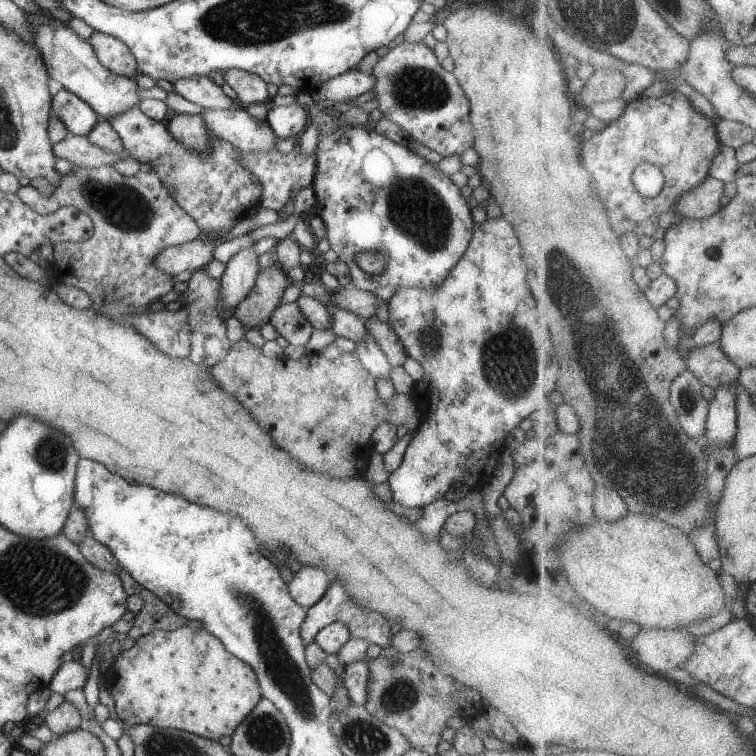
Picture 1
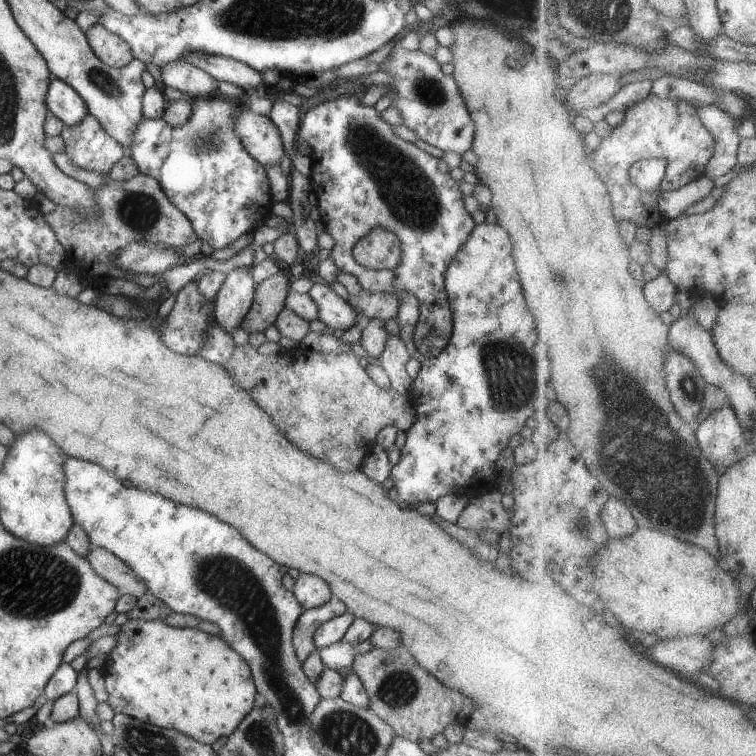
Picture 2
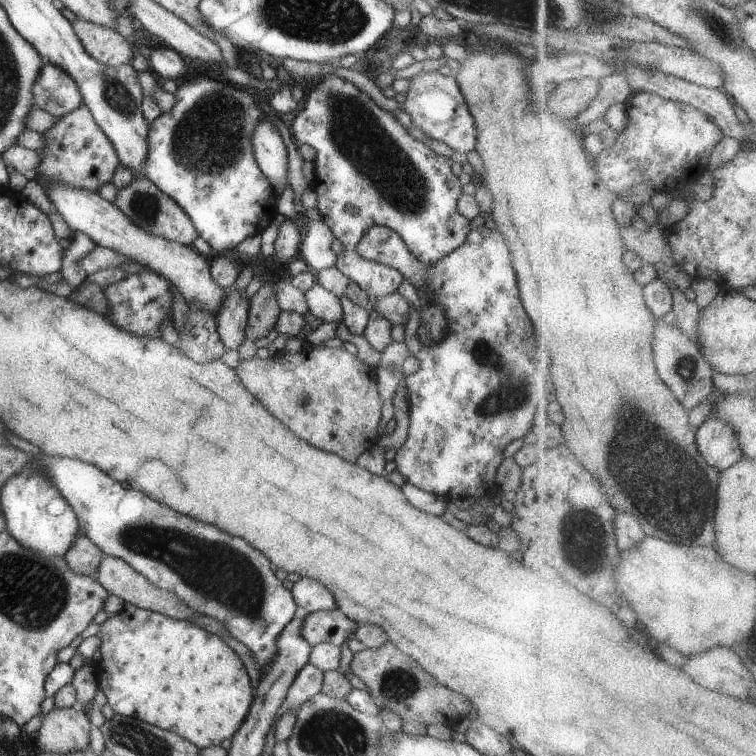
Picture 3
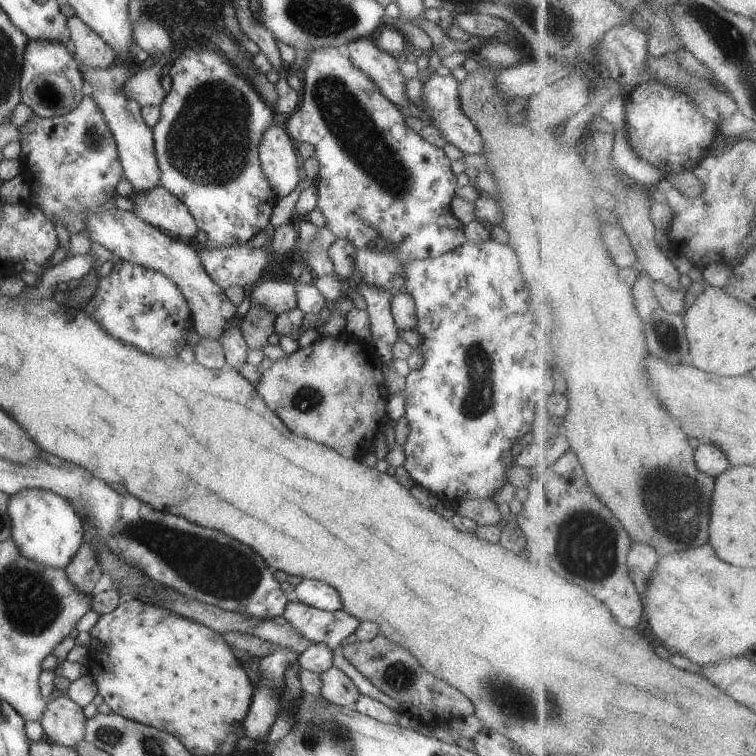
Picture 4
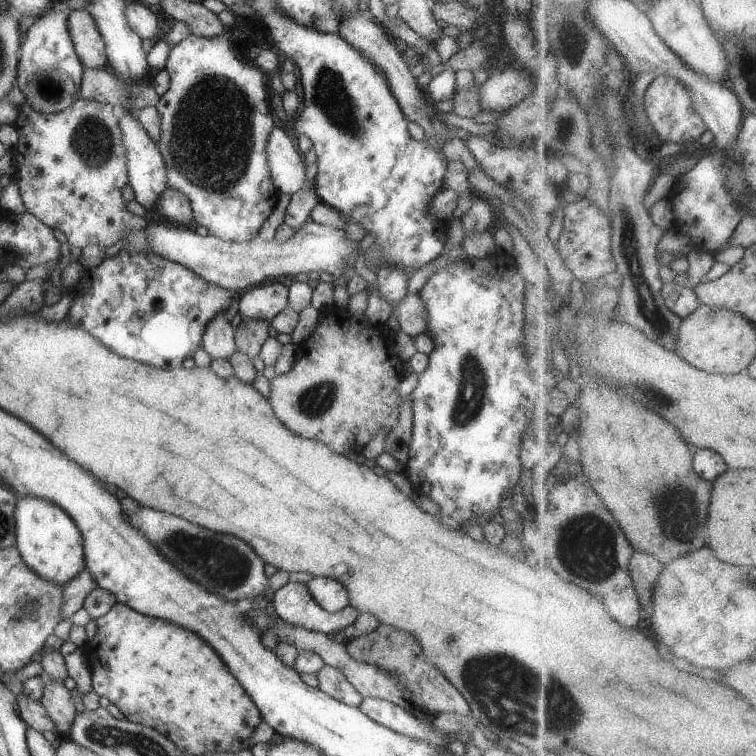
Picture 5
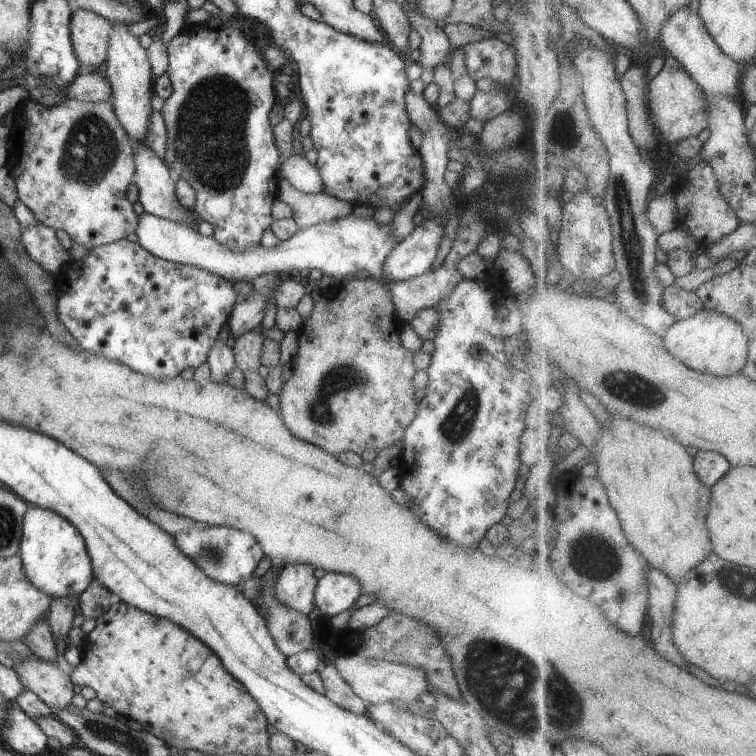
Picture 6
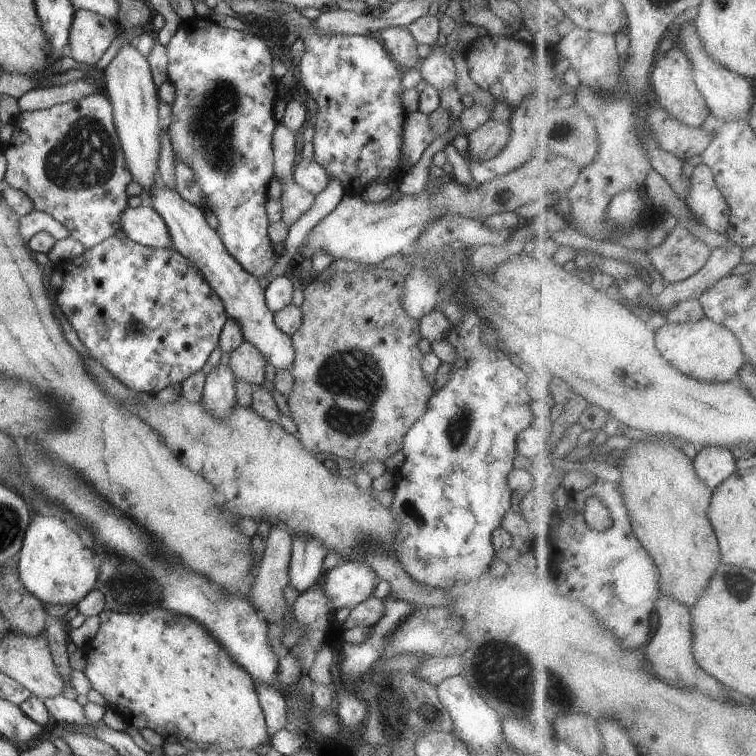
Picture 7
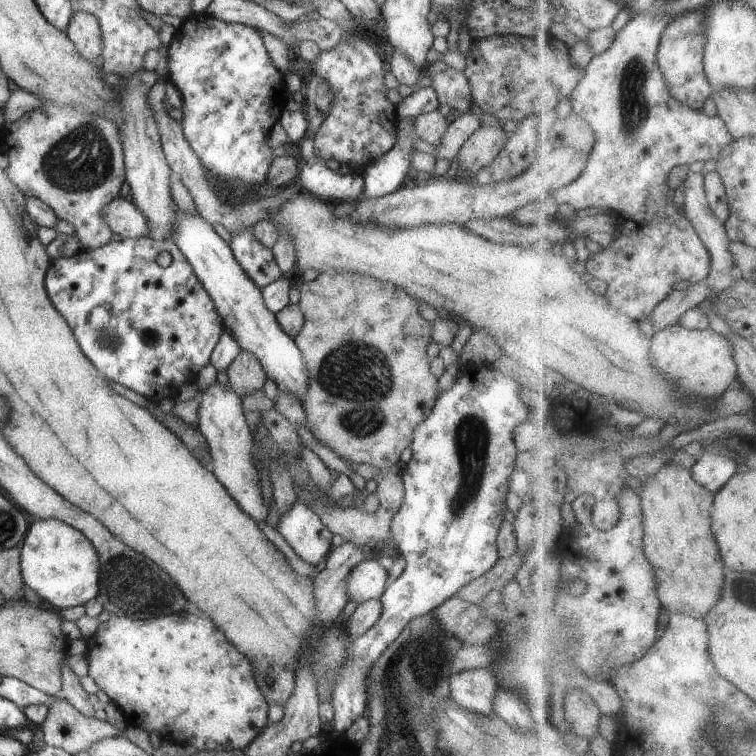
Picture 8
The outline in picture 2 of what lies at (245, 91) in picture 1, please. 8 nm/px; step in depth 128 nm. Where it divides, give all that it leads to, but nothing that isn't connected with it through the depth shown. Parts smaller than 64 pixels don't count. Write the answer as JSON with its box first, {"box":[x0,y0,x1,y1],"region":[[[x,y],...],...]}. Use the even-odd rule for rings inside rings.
{"box":[184,52,262,94],"region":[[[194,52],[194,54],[186,54],[184,60],[209,74],[214,80],[224,80],[224,82],[236,84],[238,88],[244,89],[244,94],[246,89],[255,90],[262,84],[261,72],[250,68],[243,62],[226,58],[226,56]]]}

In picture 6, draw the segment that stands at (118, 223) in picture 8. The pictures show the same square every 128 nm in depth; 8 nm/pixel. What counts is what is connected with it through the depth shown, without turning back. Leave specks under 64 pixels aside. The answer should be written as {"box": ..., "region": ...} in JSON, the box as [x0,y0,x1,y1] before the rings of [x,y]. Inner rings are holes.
{"box":[133,213,398,285],"region":[[[142,213],[138,216],[138,226],[133,238],[146,252],[167,261],[198,266],[210,274],[216,274],[228,282],[250,282],[264,274],[276,274],[281,279],[290,274],[297,275],[301,270],[322,270],[330,276],[336,285],[340,285],[344,276],[358,270],[368,270],[371,276],[382,273],[382,265],[394,246],[398,244],[392,234],[392,224],[378,224],[374,218],[364,218],[355,214],[346,214],[344,218],[334,218],[328,222],[298,229],[288,240],[280,241],[274,248],[261,244],[242,252],[234,252],[222,246],[213,236],[203,236],[190,226],[176,224],[156,215]]]}

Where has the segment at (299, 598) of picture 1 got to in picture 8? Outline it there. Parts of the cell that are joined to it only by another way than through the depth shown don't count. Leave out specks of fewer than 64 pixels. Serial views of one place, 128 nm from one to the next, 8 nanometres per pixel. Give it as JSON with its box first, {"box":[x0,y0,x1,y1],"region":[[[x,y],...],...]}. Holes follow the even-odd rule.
{"box":[346,559,391,605],"region":[[[372,559],[364,560],[358,566],[354,566],[346,582],[348,598],[358,605],[379,599],[384,594],[386,586],[391,584],[388,570],[389,565],[382,566],[379,560]]]}

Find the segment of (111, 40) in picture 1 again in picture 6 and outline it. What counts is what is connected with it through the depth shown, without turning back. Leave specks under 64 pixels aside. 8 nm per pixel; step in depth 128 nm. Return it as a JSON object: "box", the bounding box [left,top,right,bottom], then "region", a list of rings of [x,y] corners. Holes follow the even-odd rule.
{"box":[70,9,112,70],"region":[[[78,9],[70,19],[70,34],[78,62],[102,70],[107,59],[112,23],[95,12]]]}

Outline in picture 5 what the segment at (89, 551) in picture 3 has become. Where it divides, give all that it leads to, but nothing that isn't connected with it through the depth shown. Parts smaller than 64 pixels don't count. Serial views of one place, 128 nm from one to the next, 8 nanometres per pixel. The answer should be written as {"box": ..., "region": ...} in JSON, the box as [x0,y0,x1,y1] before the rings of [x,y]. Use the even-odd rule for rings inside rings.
{"box":[60,569,97,620],"region":[[[88,569],[80,570],[80,574],[66,582],[62,587],[62,606],[60,606],[60,618],[62,620],[71,620],[75,612],[83,607],[84,600],[94,588],[97,587],[96,581],[90,576]]]}

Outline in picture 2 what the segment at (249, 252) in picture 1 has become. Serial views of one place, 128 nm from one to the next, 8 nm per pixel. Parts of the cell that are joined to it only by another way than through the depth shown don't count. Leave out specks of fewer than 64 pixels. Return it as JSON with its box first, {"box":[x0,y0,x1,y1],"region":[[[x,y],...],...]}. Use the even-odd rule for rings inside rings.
{"box":[214,267,256,334],"region":[[[240,267],[226,275],[214,301],[214,316],[218,326],[232,334],[242,326],[253,302],[256,282],[248,267]]]}

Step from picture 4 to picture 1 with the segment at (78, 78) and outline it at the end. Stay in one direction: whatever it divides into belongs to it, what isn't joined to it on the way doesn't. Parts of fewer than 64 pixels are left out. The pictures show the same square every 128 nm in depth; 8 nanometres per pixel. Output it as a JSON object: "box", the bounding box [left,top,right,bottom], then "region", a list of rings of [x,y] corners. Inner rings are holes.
{"box":[51,88,98,136],"region":[[[62,88],[51,97],[51,114],[64,122],[69,134],[88,136],[98,124],[96,112],[75,94]]]}

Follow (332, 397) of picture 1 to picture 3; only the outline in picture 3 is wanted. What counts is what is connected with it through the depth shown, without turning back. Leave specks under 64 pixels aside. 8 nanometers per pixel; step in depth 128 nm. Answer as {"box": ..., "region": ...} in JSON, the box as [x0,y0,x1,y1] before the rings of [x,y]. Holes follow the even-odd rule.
{"box":[235,344,382,464],"region":[[[306,344],[295,354],[283,351],[266,359],[258,356],[246,358],[240,361],[240,366],[235,371],[246,390],[249,390],[253,398],[258,399],[274,418],[278,418],[298,438],[310,442],[316,448],[332,452],[342,460],[355,464],[361,454],[368,452],[378,442],[382,398],[378,393],[375,369],[360,361],[344,346],[332,348]]]}

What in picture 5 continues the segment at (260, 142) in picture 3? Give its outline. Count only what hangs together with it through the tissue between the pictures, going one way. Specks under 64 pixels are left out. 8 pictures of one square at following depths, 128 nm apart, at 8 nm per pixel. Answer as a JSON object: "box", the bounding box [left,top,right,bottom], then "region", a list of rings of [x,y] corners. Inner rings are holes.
{"box":[266,126,310,195],"region":[[[274,126],[268,136],[266,158],[273,183],[280,194],[293,195],[310,189],[302,153],[294,147],[286,132]]]}

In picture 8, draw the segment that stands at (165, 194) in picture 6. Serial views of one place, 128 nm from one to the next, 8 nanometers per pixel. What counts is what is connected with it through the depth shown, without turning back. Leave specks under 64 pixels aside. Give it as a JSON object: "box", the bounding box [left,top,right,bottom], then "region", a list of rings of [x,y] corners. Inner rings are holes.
{"box":[171,210,308,400],"region":[[[178,210],[177,213],[171,239],[214,301],[224,332],[234,338],[242,351],[250,352],[258,358],[267,378],[273,380],[279,390],[302,400],[302,394],[306,394],[308,388],[308,374],[302,352],[295,340],[282,330],[276,315],[264,306],[261,288],[248,278],[230,246],[214,231],[210,222],[201,216],[182,214]]]}

